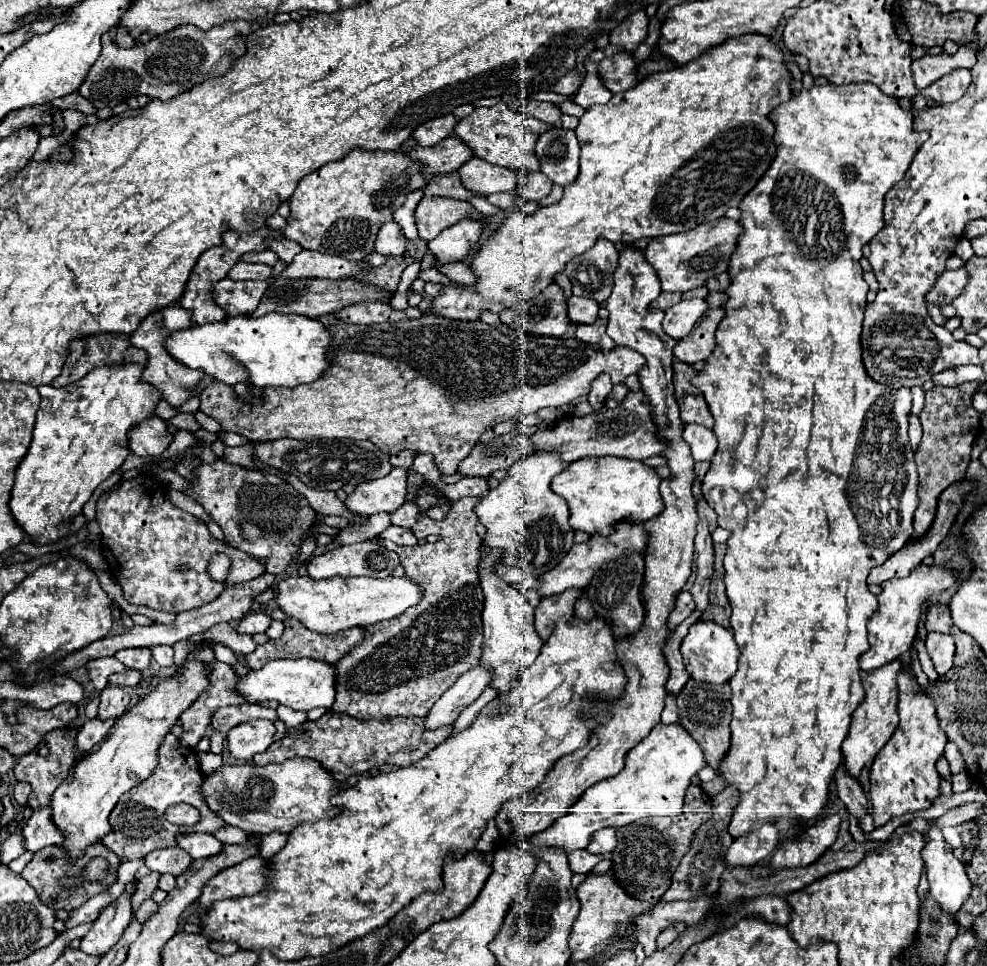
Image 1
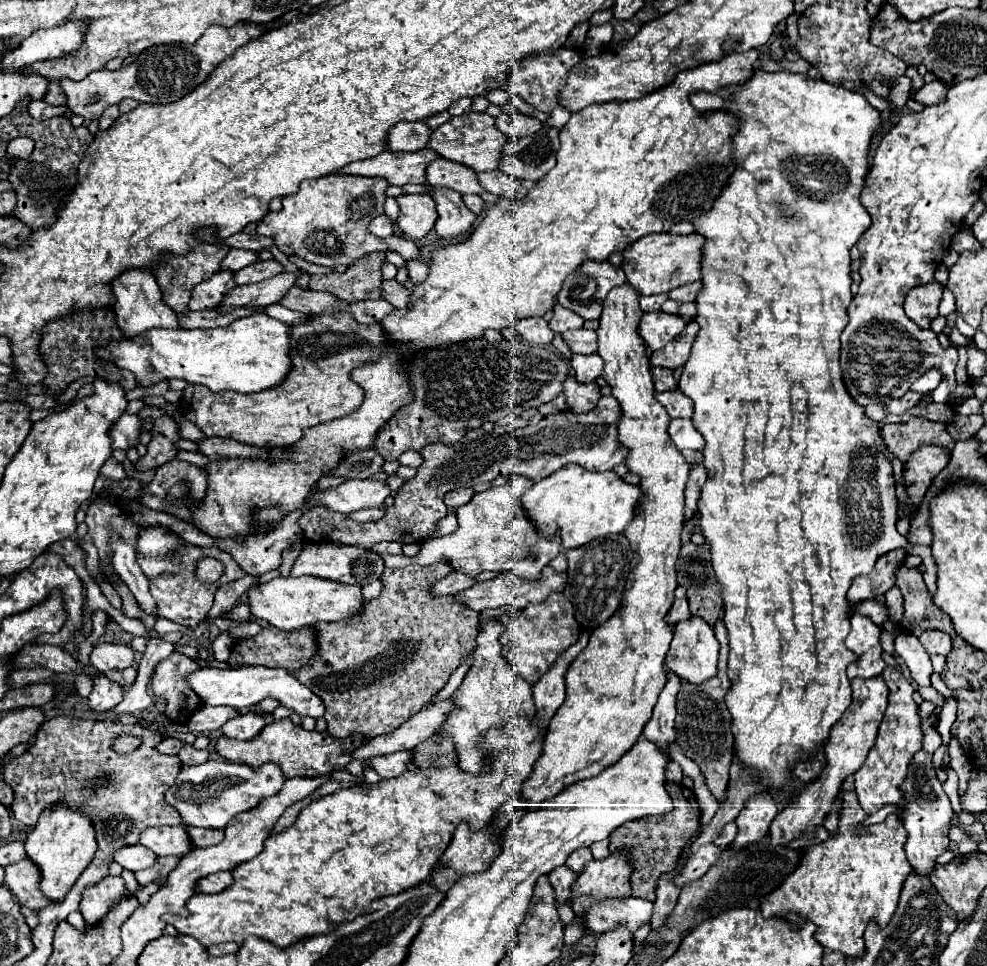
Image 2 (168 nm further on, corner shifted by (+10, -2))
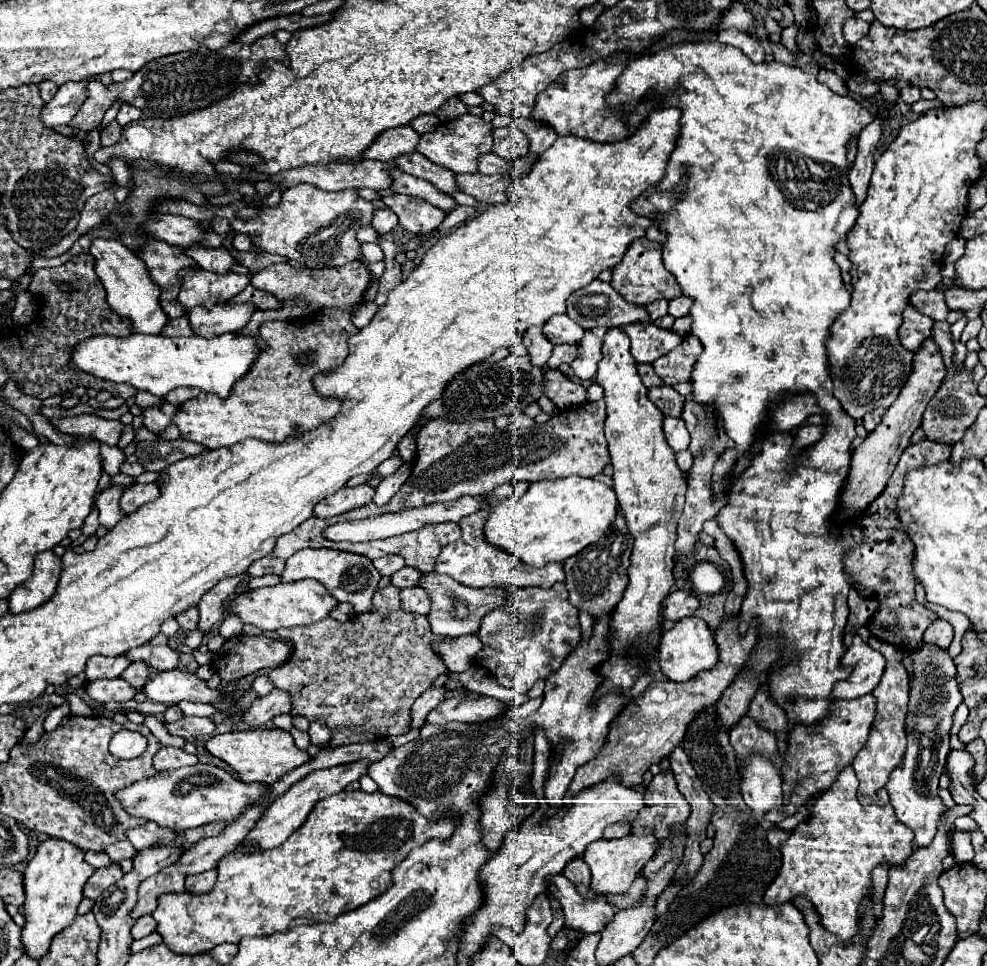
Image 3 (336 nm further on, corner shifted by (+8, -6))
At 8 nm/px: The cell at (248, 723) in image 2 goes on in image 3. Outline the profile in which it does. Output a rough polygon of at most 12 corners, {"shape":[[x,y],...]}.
{"shape":[[282,689],[258,697],[244,713],[246,727],[262,727],[290,713],[290,693]]}

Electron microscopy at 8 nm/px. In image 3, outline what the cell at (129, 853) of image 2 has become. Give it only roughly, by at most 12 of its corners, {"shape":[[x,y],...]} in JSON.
{"shape":[[118,841],[104,851],[112,861],[134,859],[130,841]]}

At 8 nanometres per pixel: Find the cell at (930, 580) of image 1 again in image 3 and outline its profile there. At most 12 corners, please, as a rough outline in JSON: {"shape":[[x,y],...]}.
{"shape":[[856,635],[842,657],[852,673],[832,699],[874,691],[886,659]]}

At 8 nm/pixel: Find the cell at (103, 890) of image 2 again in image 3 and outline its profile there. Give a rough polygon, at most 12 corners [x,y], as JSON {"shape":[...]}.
{"shape":[[118,863],[100,867],[88,879],[84,897],[96,899],[124,875]]}

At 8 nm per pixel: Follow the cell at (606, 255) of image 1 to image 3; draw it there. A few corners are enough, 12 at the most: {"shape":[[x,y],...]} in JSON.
{"shape":[[594,279],[566,301],[584,329],[652,323],[610,283]]}

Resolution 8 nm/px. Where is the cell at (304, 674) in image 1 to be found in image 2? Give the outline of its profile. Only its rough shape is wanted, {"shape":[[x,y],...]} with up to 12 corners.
{"shape":[[202,667],[206,705],[250,709],[272,697],[318,719],[322,699],[280,667]]}

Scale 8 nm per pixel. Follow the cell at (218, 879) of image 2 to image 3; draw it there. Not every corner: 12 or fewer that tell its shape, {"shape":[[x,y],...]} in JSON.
{"shape":[[216,869],[186,877],[186,891],[208,893]]}

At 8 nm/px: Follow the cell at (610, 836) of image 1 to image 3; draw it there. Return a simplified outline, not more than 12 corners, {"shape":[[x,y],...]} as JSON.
{"shape":[[584,859],[570,861],[562,873],[586,899],[598,897],[590,889],[590,867]]}

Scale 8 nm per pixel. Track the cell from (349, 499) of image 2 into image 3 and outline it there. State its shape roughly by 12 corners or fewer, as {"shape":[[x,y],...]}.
{"shape":[[370,485],[342,487],[316,505],[320,519],[372,503]]}

